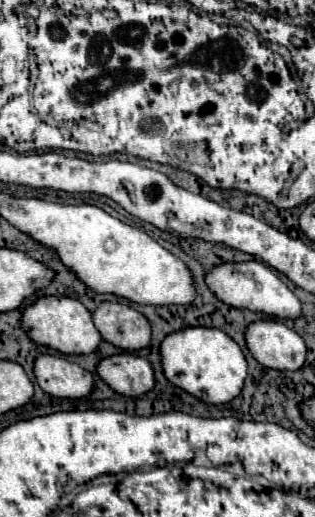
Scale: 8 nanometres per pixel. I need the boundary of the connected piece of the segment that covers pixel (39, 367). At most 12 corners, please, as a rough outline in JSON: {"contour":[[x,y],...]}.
{"contour":[[53,355],[35,361],[45,393],[87,397],[91,371]]}

